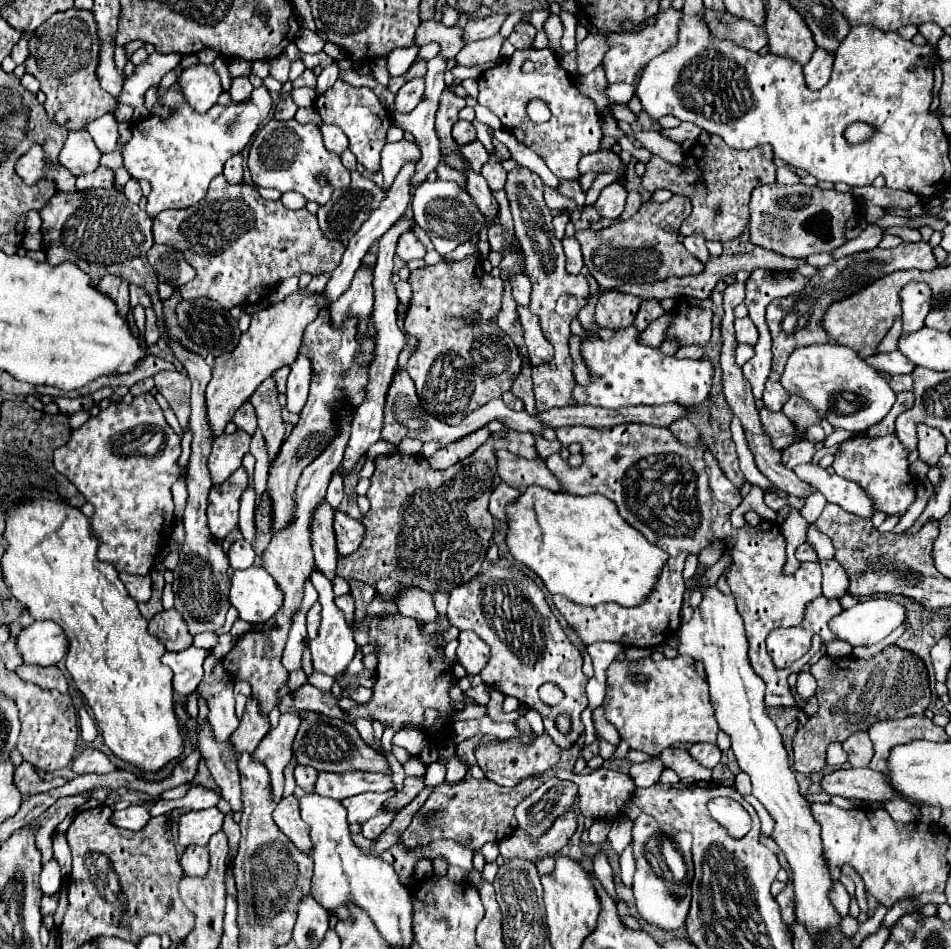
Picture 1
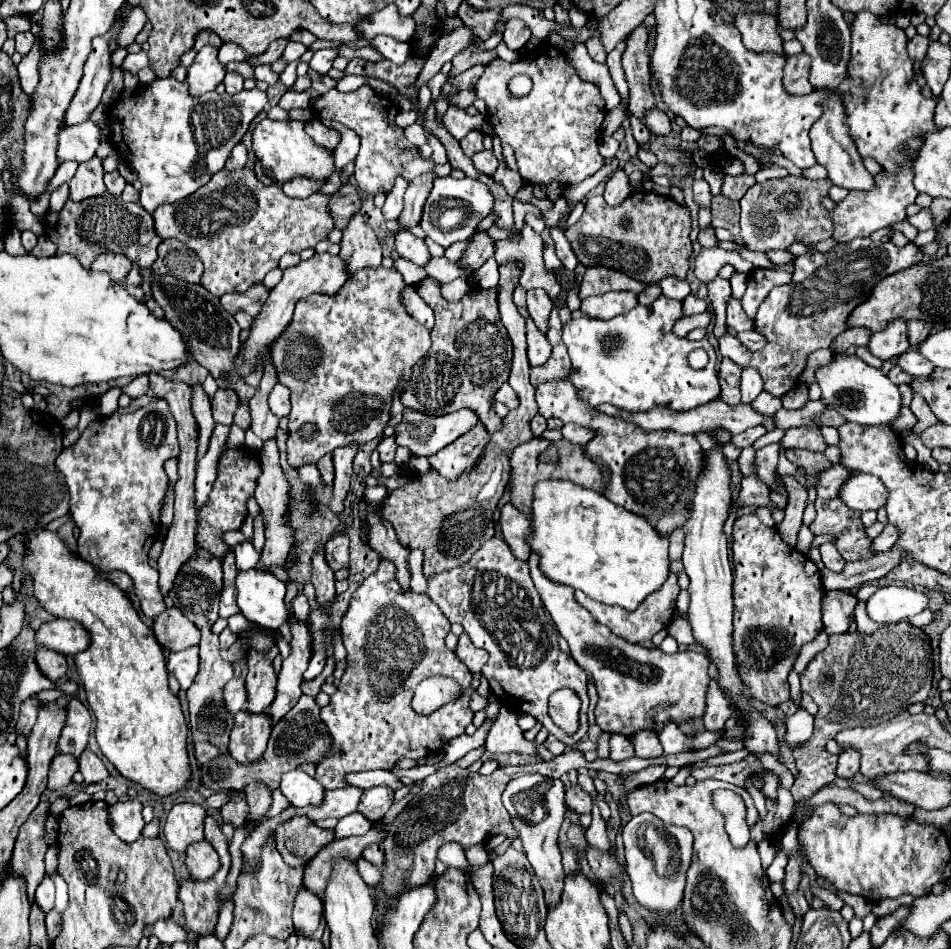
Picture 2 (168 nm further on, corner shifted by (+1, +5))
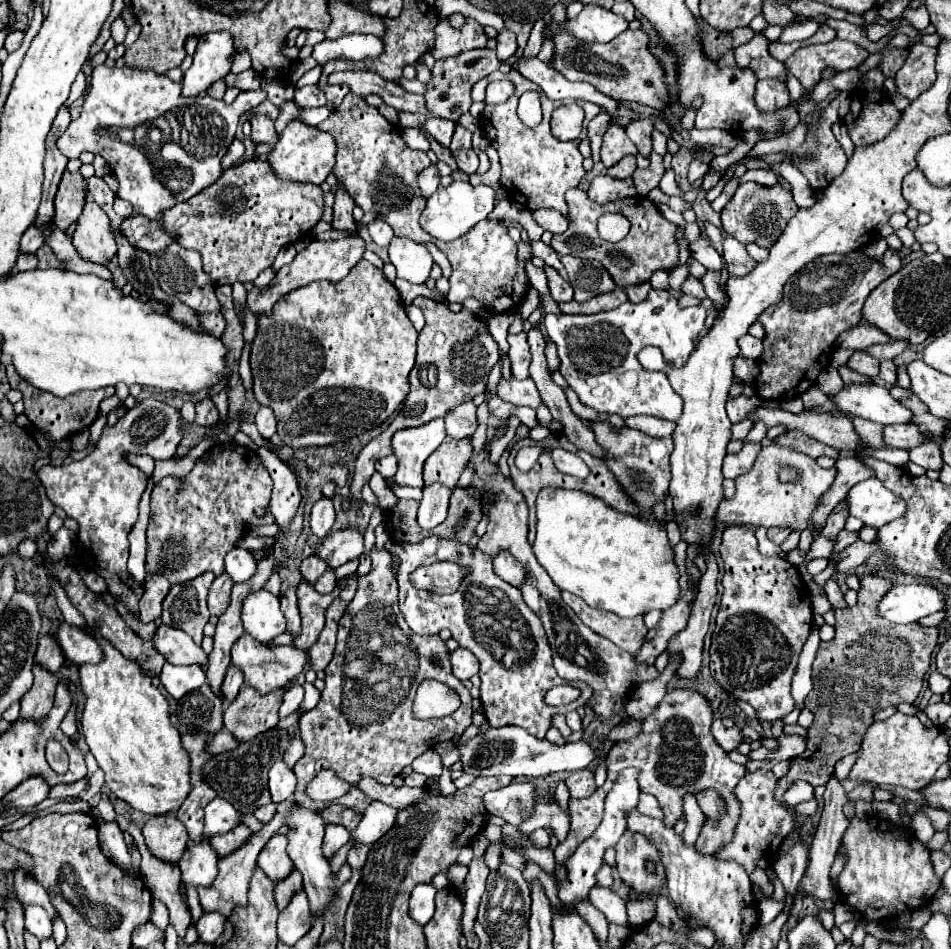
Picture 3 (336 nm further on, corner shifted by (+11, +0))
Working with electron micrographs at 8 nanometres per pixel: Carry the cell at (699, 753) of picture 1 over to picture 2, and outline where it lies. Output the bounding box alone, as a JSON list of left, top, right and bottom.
[704,680,732,730]

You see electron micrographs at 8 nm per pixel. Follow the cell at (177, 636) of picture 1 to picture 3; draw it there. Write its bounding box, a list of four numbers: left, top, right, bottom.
[152,623,208,665]

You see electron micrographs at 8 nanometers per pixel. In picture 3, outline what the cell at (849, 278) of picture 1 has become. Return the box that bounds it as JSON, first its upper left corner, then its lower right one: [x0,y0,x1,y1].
[758,249,902,399]

